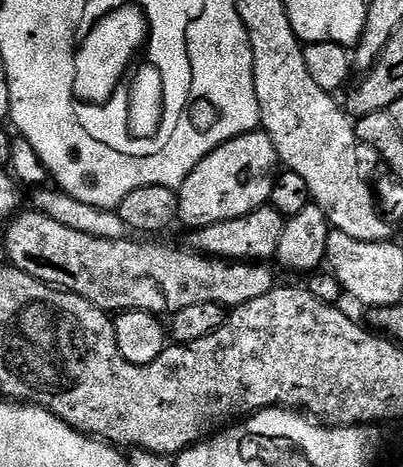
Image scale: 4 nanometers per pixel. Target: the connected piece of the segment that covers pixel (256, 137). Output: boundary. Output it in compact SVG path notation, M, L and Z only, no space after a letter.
M261 130L249 131L220 145L182 182L178 192L178 218L181 226L197 229L220 221L244 217L269 204L275 175L279 174L278 154Z

